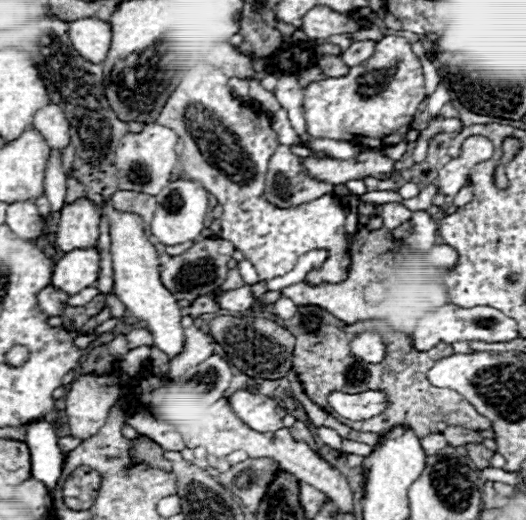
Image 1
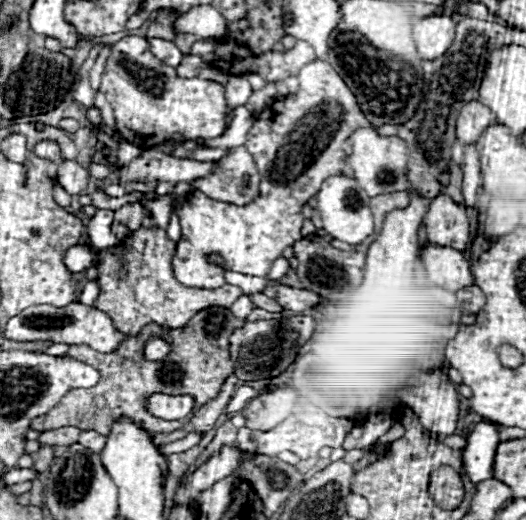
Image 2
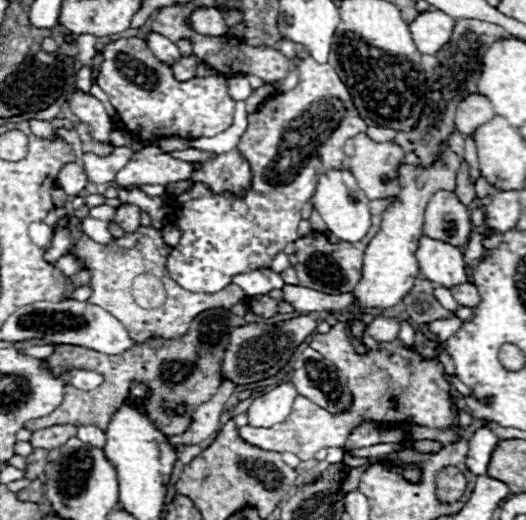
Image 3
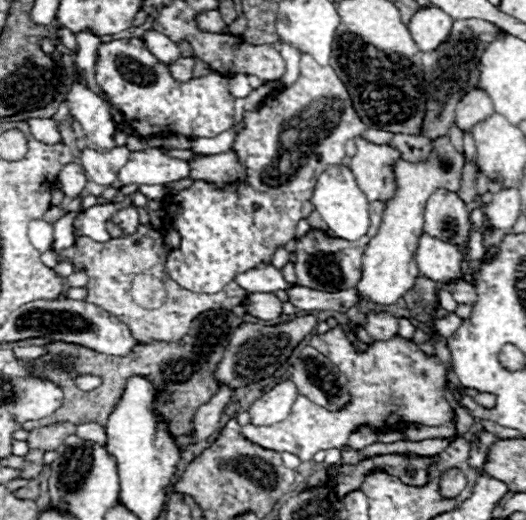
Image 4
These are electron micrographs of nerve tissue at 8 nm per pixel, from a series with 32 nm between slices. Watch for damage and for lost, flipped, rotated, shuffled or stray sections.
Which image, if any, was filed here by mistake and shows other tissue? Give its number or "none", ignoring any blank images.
none

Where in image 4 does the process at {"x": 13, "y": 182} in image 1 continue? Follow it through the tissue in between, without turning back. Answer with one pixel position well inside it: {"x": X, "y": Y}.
{"x": 503, "y": 151}

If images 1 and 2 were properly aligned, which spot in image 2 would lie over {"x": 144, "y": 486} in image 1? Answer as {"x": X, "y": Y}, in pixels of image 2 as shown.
{"x": 381, "y": 486}

